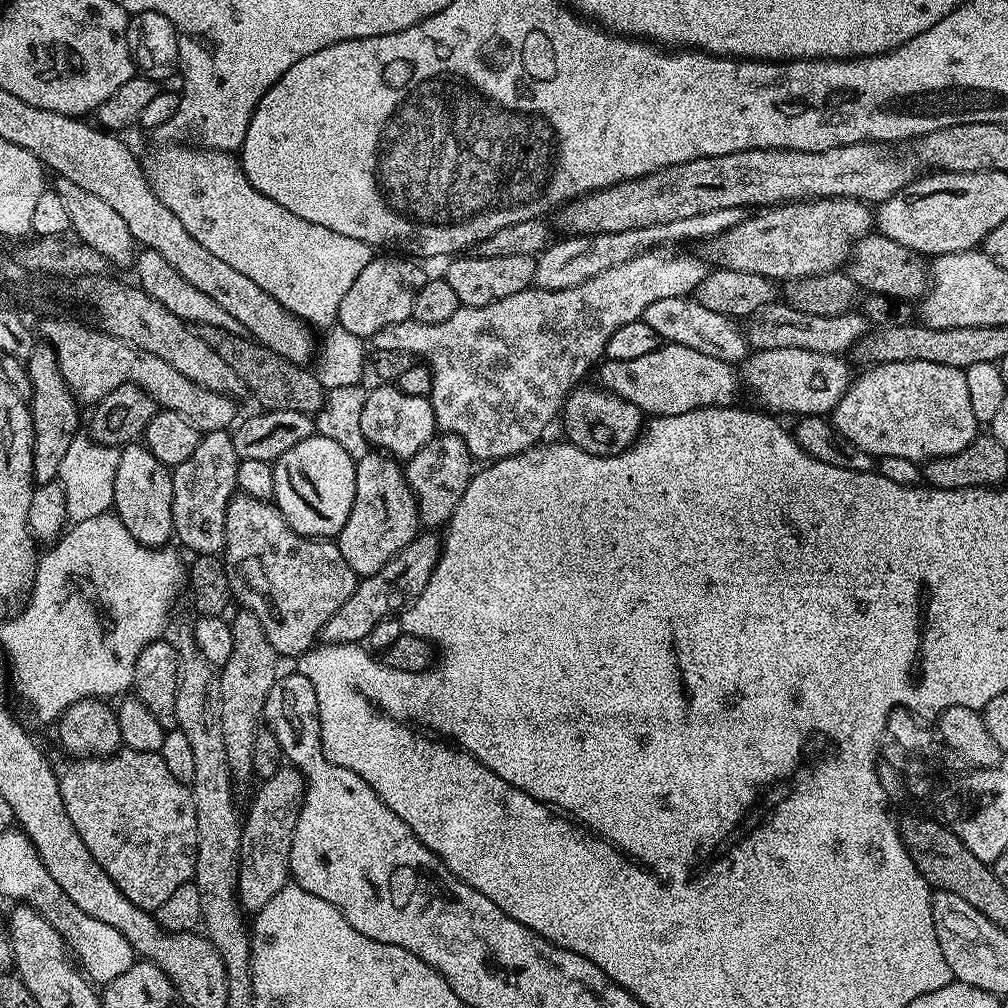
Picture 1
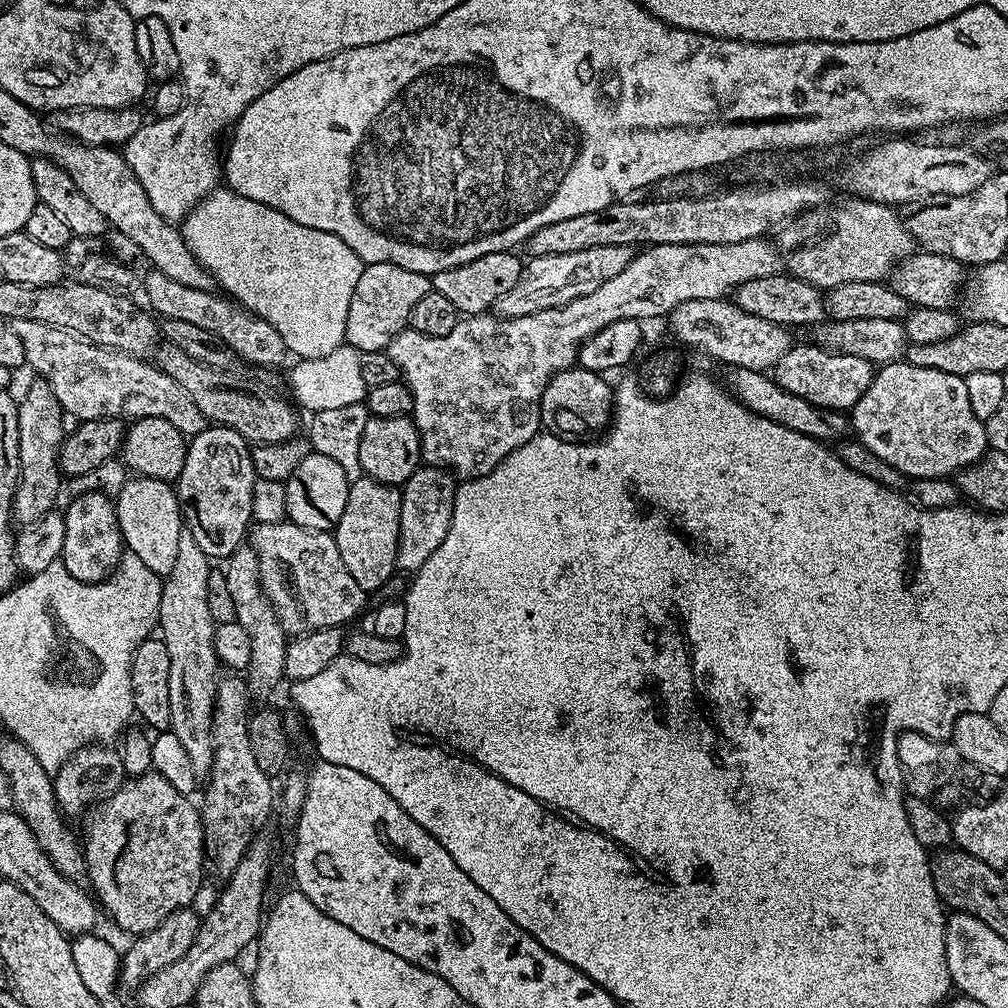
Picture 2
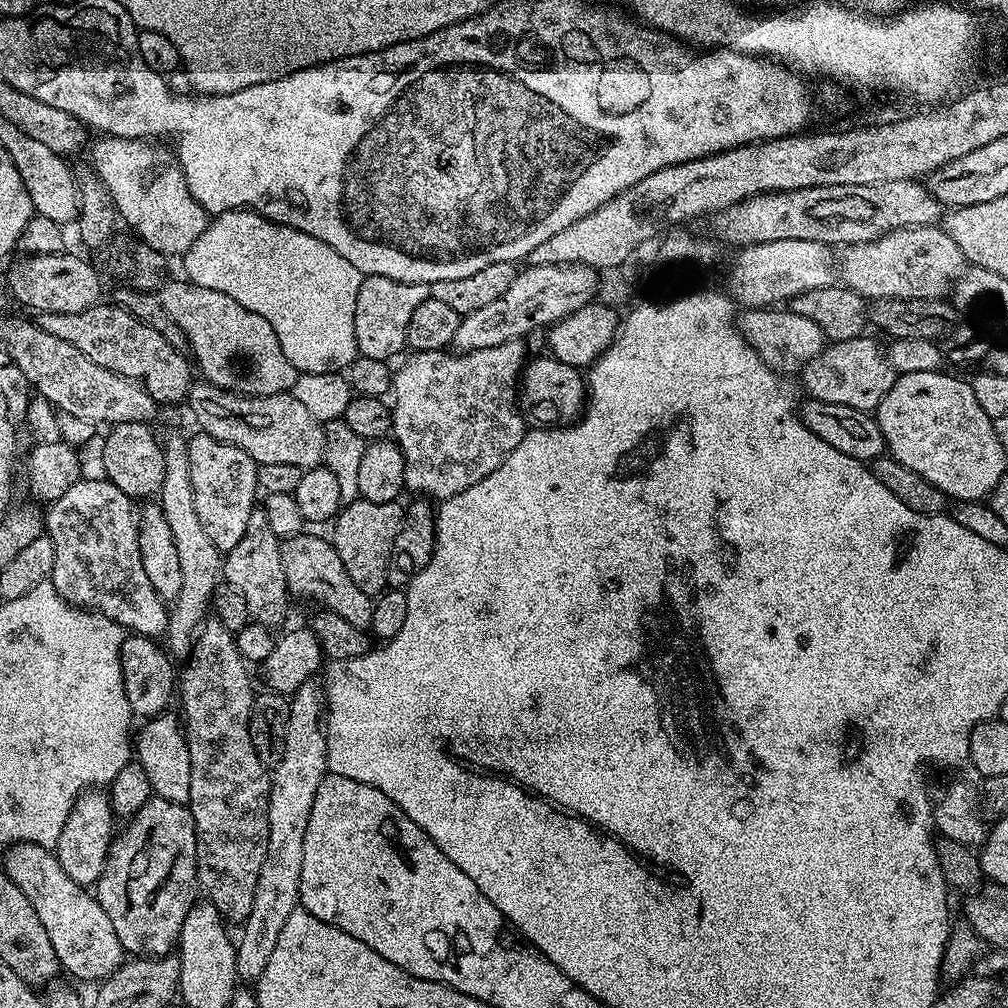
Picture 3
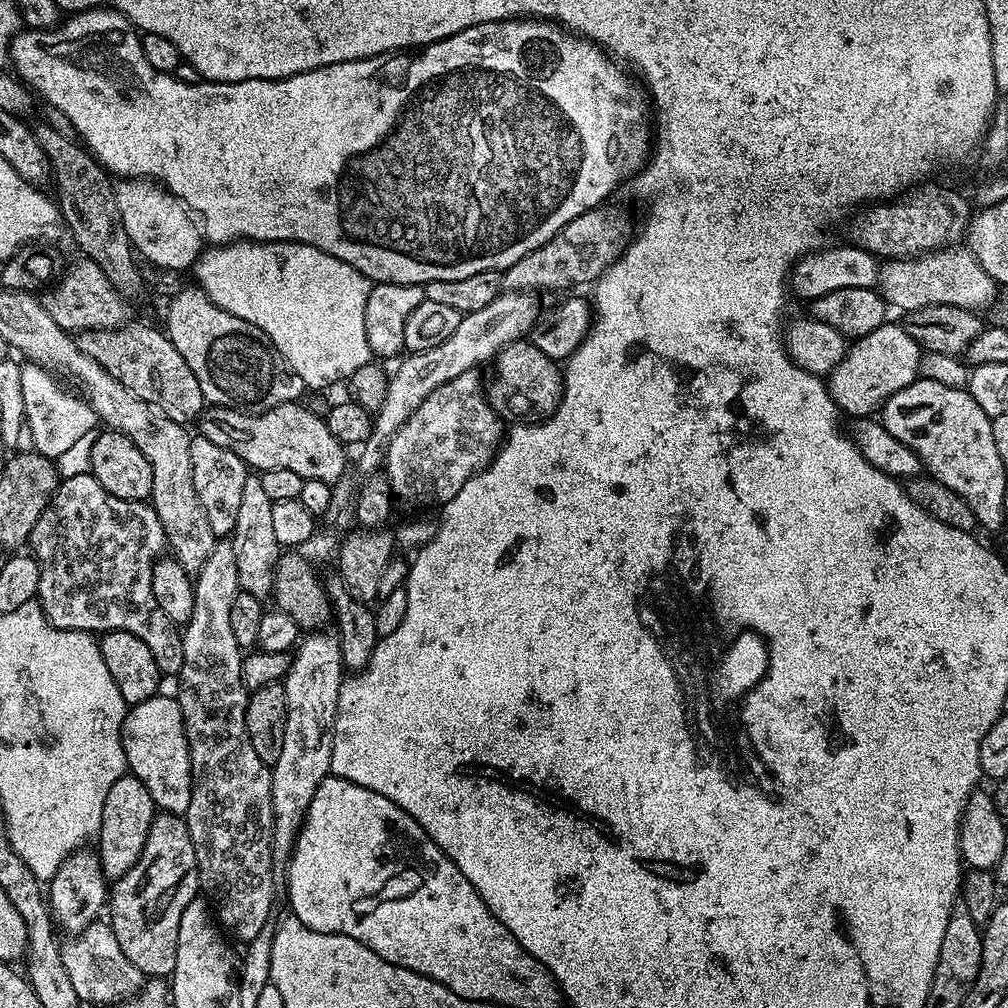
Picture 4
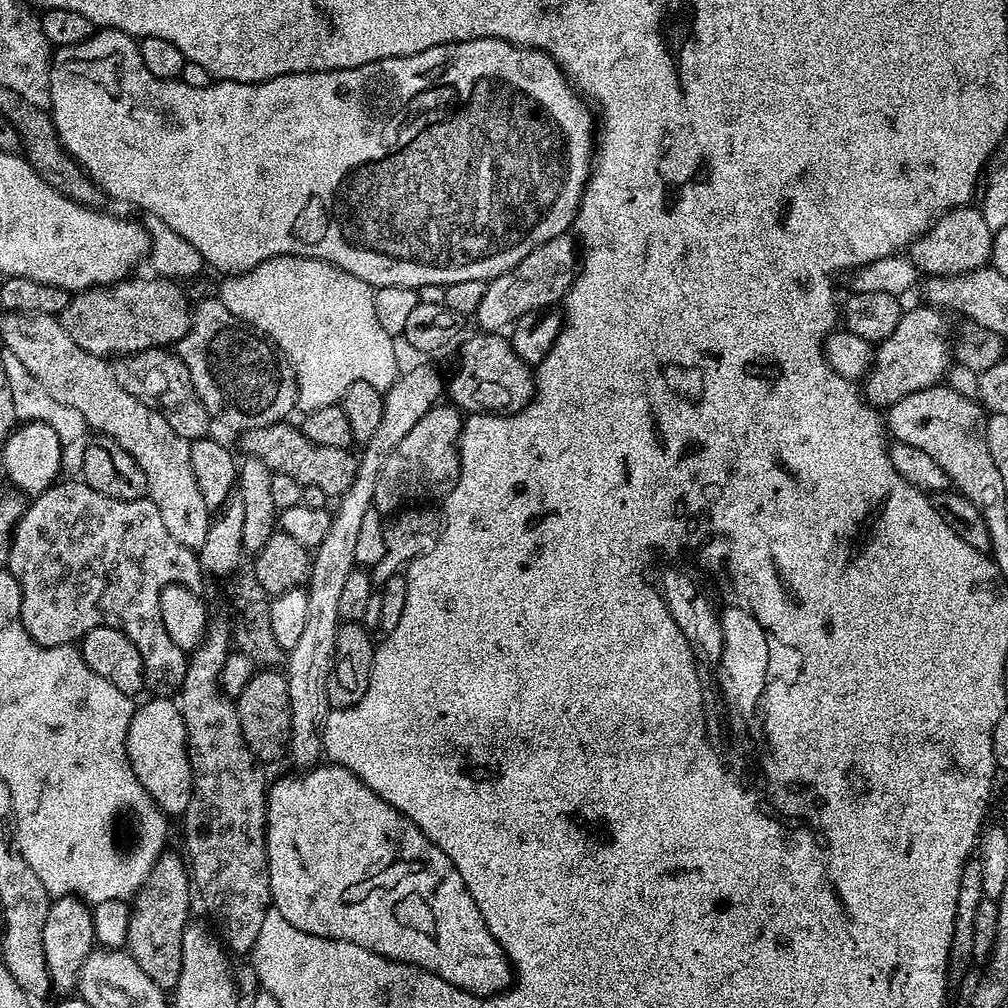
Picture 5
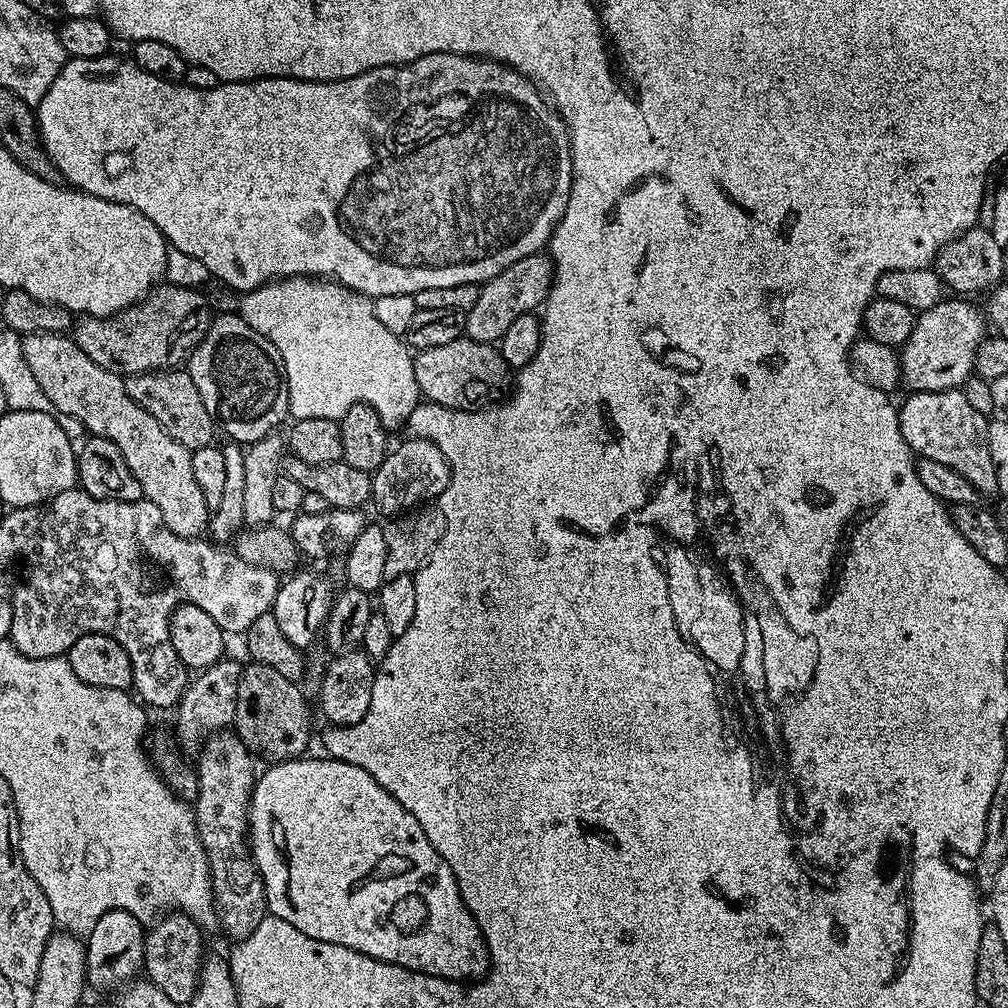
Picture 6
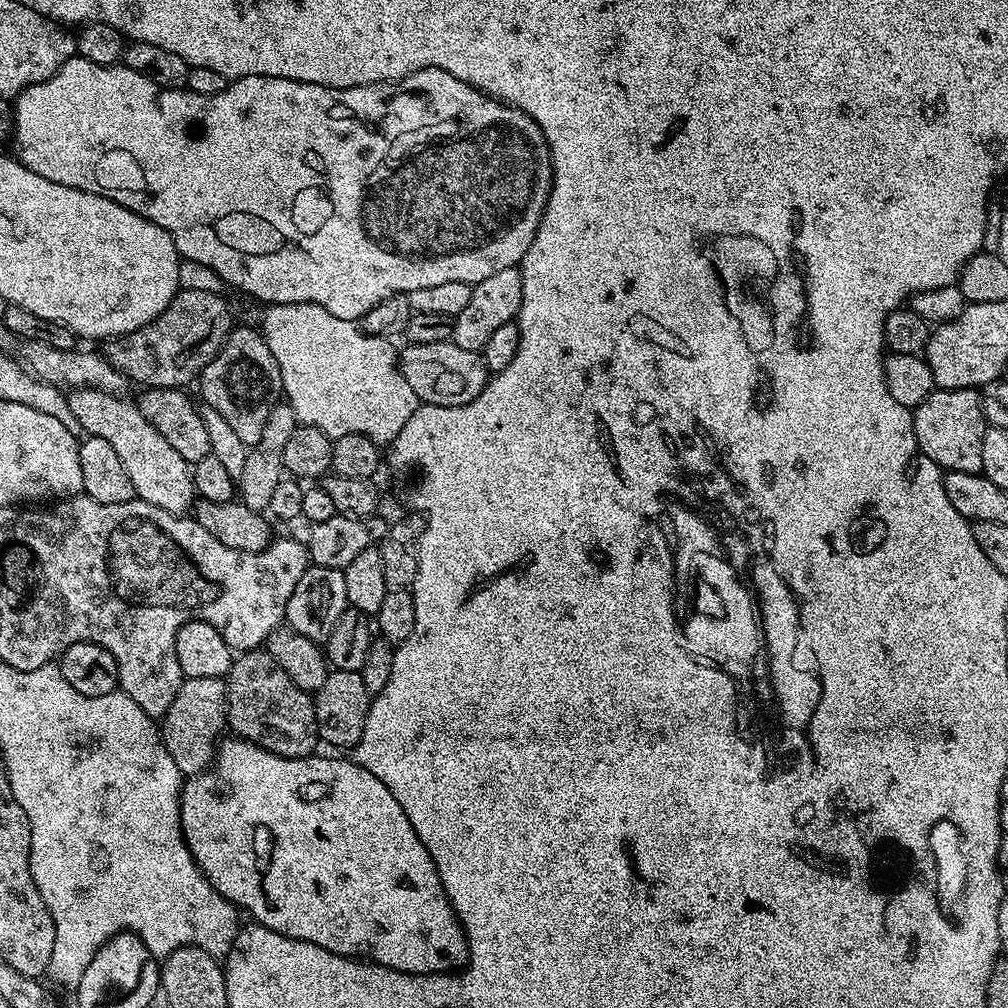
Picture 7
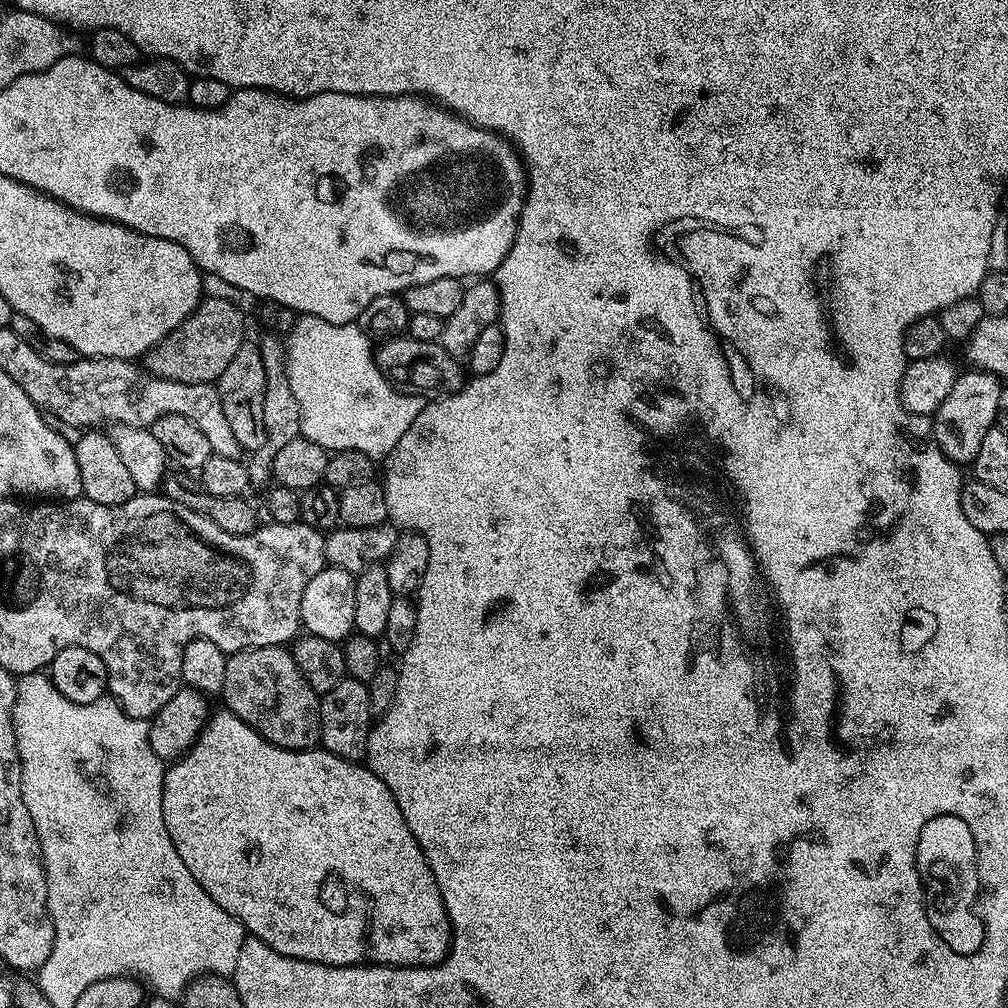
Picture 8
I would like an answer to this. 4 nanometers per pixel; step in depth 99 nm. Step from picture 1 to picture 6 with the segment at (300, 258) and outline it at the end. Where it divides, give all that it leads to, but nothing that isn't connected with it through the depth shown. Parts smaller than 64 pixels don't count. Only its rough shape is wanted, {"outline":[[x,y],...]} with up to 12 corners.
{"outline":[[270,280],[238,314],[275,346],[296,420],[369,404],[403,429],[413,357],[372,300]]}

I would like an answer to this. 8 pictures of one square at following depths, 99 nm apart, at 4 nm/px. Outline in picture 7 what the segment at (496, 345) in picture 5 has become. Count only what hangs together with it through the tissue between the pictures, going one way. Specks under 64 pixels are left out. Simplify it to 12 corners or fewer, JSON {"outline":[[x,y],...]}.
{"outline":[[451,339],[405,343],[420,404],[462,406],[488,384],[483,355]]}

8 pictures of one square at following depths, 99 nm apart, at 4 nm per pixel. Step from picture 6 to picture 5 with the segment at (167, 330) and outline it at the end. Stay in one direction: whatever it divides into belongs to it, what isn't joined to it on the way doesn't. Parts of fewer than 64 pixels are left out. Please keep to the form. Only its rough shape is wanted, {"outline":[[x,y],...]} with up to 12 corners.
{"outline":[[179,283],[75,293],[58,317],[101,358],[168,348],[192,325]]}

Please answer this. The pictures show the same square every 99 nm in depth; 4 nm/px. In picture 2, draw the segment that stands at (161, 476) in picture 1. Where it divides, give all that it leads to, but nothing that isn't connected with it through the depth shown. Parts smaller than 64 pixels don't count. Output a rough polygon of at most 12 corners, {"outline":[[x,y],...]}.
{"outline":[[133,475],[115,494],[123,547],[156,576],[174,570],[180,500]]}

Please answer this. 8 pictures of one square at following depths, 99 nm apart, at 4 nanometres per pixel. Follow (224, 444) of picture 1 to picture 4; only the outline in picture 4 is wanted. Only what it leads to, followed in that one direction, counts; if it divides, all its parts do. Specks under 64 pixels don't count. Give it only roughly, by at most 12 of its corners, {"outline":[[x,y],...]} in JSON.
{"outline":[[196,434],[190,466],[210,530],[231,537],[248,465]]}

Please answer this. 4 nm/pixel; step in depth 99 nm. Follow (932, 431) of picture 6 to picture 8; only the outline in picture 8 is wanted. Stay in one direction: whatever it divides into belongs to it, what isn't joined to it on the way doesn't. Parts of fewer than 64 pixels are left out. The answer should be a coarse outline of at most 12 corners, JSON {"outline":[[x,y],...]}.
{"outline":[[961,371],[932,439],[971,465],[1000,412],[1001,377]]}

